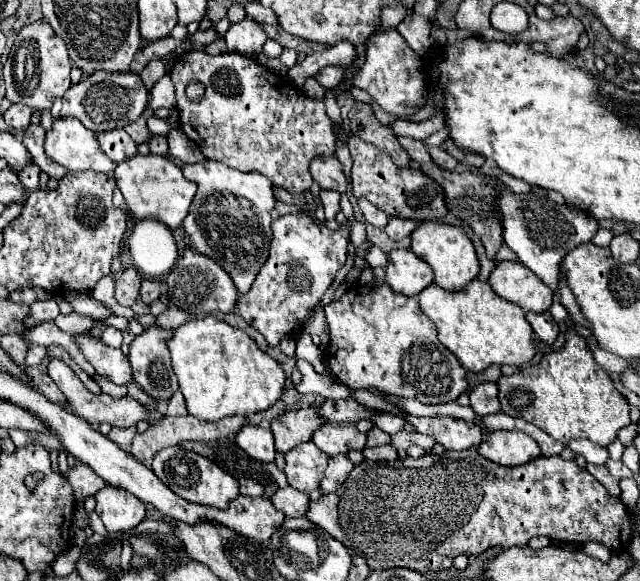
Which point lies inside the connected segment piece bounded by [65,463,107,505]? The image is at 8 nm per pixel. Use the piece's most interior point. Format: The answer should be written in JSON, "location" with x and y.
{"location":[85,483]}

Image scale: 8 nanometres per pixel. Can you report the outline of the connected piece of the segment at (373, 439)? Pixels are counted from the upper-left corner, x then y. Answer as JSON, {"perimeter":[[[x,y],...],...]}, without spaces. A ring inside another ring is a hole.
{"perimeter":[[[373,427],[369,433],[367,433],[367,447],[377,447],[377,445],[387,445],[389,441],[391,441],[391,437],[385,433],[385,431],[381,431],[379,427]]]}

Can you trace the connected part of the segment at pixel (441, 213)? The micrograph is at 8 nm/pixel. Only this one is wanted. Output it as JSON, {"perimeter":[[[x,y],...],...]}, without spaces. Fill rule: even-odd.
{"perimeter":[[[349,137],[347,143],[353,157],[351,189],[355,197],[367,197],[375,207],[385,211],[389,217],[403,217],[415,221],[439,221],[447,215],[445,193],[437,181],[433,181],[419,169],[397,167],[391,161],[391,157],[387,157],[379,147],[365,143],[359,137]]]}

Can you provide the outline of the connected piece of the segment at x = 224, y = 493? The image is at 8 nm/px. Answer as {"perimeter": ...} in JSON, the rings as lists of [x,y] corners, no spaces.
{"perimeter":[[[167,447],[159,451],[153,459],[153,473],[179,497],[187,499],[195,505],[215,507],[215,509],[227,509],[227,505],[239,497],[239,481],[225,473],[219,465],[209,461],[207,457],[201,457],[191,451],[183,451],[181,447]]]}

